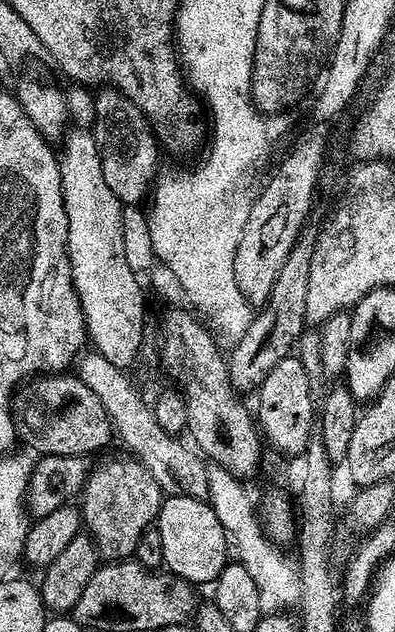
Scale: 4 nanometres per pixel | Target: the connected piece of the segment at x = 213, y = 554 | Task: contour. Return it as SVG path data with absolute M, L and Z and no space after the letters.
M165 496L160 508L158 528L162 535L162 555L169 574L189 583L215 582L230 561L228 537L218 515L207 500L183 496Z

